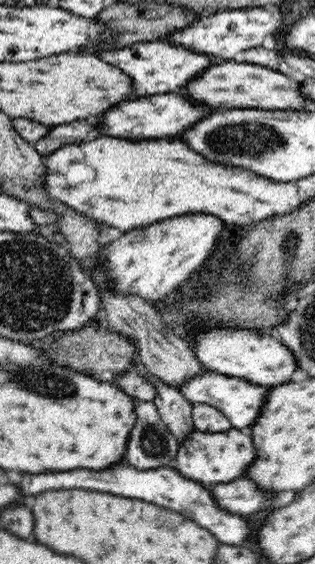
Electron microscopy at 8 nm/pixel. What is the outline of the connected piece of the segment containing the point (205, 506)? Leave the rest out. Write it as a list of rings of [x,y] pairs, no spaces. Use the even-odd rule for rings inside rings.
[[[119,461],[115,467],[107,467],[103,471],[63,471],[63,485],[53,485],[57,481],[57,473],[39,473],[39,475],[21,475],[19,489],[23,495],[35,495],[39,491],[49,491],[49,489],[89,489],[89,491],[105,491],[129,499],[143,499],[173,511],[183,513],[187,519],[199,523],[203,529],[211,531],[221,543],[229,545],[241,545],[243,541],[249,539],[251,527],[248,521],[239,515],[231,515],[227,510],[219,508],[213,496],[209,494],[206,486],[196,481],[184,478],[177,470],[168,467],[155,467],[155,469],[135,469],[127,461]]]

